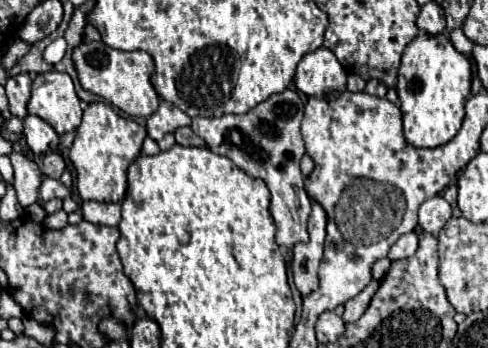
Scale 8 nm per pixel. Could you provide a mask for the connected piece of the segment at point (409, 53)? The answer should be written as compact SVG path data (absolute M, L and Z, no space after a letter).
M420 33L402 55L398 71L398 99L404 117L404 137L414 147L438 147L448 143L460 129L464 105L472 87L472 69L464 53L456 51L448 33Z

